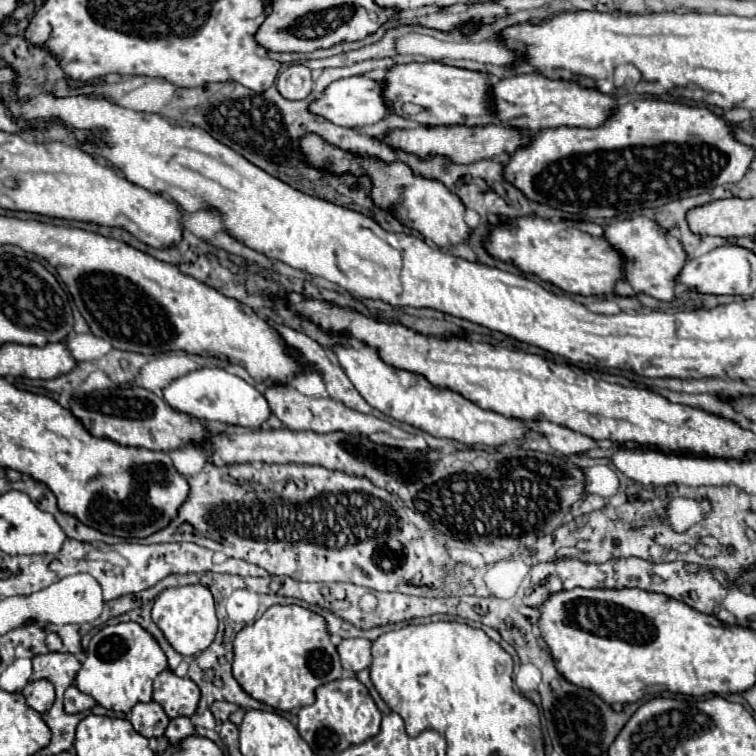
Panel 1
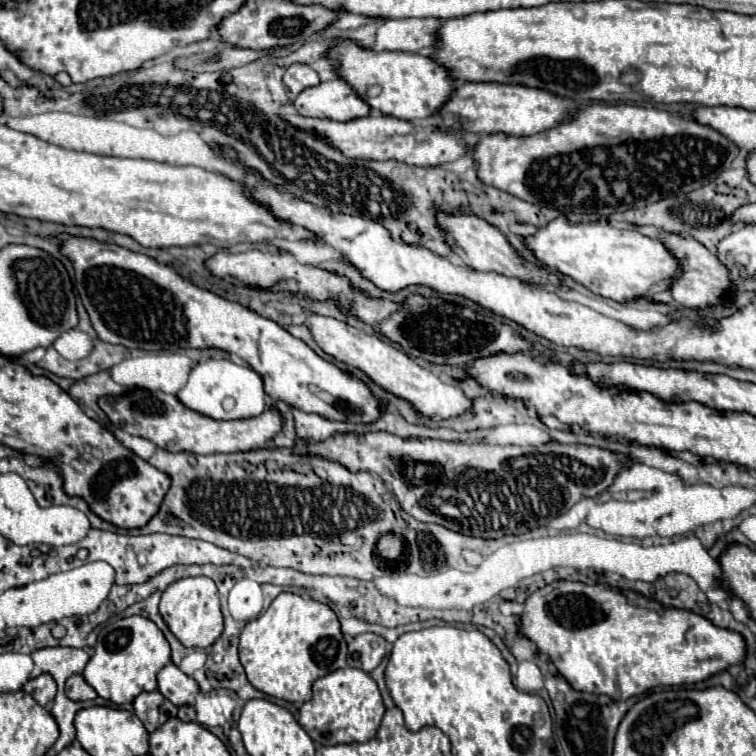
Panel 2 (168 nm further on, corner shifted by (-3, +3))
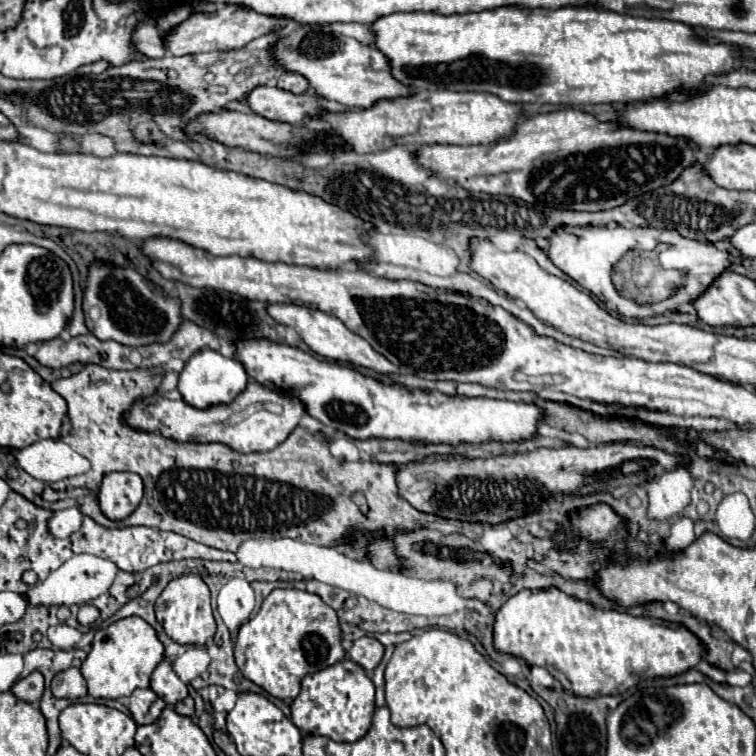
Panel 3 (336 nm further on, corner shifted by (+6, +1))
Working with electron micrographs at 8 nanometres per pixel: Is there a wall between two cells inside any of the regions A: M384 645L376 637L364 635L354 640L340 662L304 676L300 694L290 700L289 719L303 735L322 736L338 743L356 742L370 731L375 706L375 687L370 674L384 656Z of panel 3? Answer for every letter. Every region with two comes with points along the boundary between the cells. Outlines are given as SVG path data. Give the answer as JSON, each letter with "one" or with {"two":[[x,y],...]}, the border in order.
{"A":{"two":[[346,655],[357,663],[369,674]]}}

